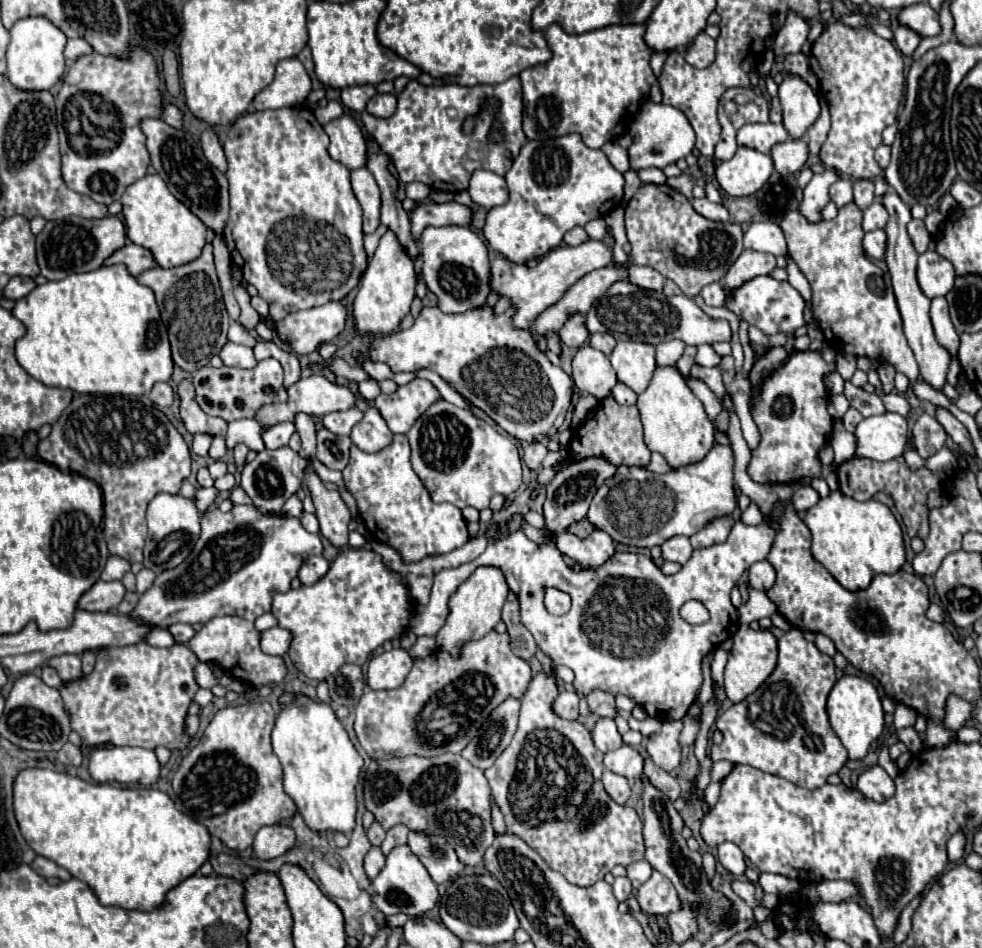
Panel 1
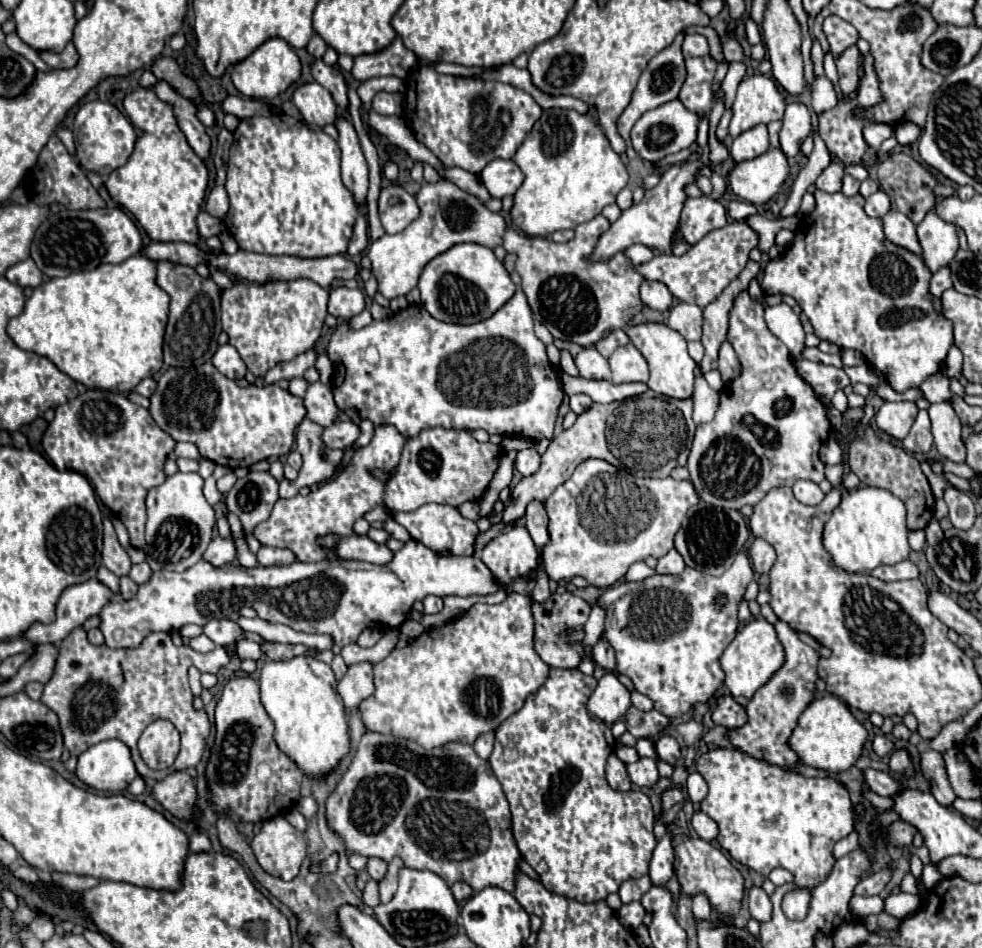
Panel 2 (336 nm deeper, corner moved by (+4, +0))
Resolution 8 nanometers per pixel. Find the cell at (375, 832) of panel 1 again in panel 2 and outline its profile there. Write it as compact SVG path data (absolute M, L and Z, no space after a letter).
M370 858L370 860L368 860L368 874L370 874L370 878L374 878L376 882L380 882L380 880L384 878L386 870L388 870L388 864L382 862L380 858Z

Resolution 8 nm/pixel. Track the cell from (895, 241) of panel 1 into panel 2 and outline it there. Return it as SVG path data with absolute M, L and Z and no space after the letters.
M950 402L932 404L928 408L930 420L932 420L932 434L934 434L934 446L940 456L964 464L966 460L966 446L962 440L962 424L952 408Z

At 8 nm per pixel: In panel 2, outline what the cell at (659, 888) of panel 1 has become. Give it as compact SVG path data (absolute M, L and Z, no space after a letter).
M674 822L667 824L667 833L656 844L650 866L648 866L648 874L652 878L652 884L664 886L670 876L674 874L674 850L672 850L671 831L675 828Z

